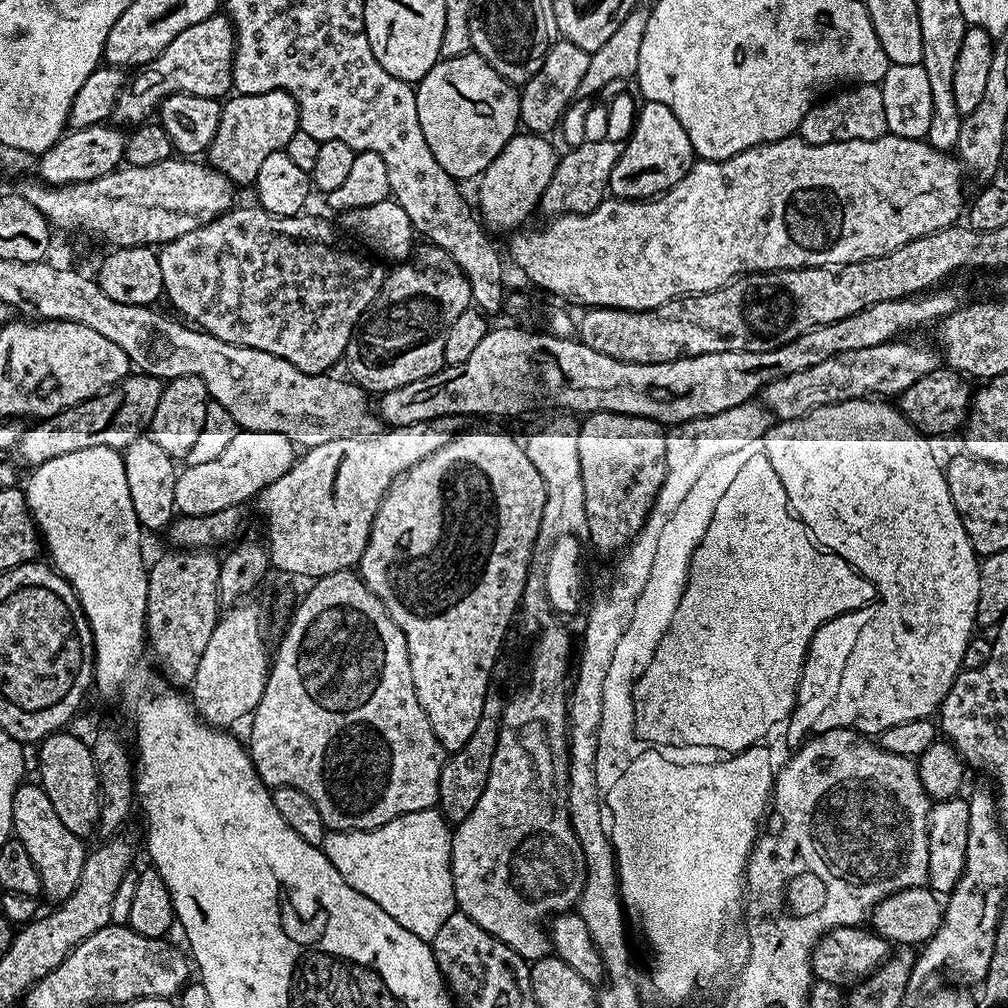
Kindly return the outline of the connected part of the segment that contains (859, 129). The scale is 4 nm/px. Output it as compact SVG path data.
M879 84L848 86L821 99L813 104L812 109L806 114L806 118L802 118L798 129L800 139L808 144L873 140L887 132L886 106L882 103L882 90Z

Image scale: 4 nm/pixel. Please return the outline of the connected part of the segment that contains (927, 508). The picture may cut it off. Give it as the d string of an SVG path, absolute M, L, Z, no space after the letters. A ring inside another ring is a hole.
M880 398L847 400L830 406L822 406L797 420L781 420L773 423L771 430L764 437L762 454L768 459L770 466L774 466L774 474L778 474L778 478L786 490L789 508L799 516L812 539L821 548L838 553L853 569L876 586L877 598L872 600L863 611L870 616L871 620L876 620L876 628L880 628L880 620L884 620L883 638L881 638L880 632L872 632L872 628L864 628L864 636L860 636L860 648L856 648L856 656L852 656L852 664L848 664L848 672L844 672L844 684L840 684L840 696L836 696L834 690L830 690L830 688L838 686L838 678L842 676L846 656L854 644L854 638L858 636L860 626L848 626L848 620L842 615L826 621L817 630L820 636L814 634L816 648L808 648L808 657L804 659L800 684L796 687L796 706L786 721L786 728L808 728L813 734L837 730L851 730L853 733L862 734L866 728L878 728L882 731L890 726L898 726L898 722L927 720L939 709L950 686L956 681L956 675L962 671L962 654L966 654L966 646L972 641L974 629L977 627L976 607L978 606L980 566L970 538L962 526L962 518L958 514L958 510L954 510L954 502L950 498L950 490L946 486L941 461L936 461L936 456L928 444L931 444L929 437L917 432L901 416L900 409L895 403L885 402Z

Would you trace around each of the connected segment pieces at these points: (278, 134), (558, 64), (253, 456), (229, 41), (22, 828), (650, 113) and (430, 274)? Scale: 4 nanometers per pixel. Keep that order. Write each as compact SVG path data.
M289 92L229 95L223 101L218 130L208 146L207 163L219 170L233 185L255 185L258 170L262 170L262 162L266 162L270 154L285 151L299 126L300 111Z
M560 38L548 49L542 66L520 92L520 124L529 133L548 134L556 123L565 119L569 104L577 99L582 77L590 70L592 57L582 46L574 46L574 42Z
M238 430L230 440L230 443L218 458L211 462L201 464L188 464L187 467L177 475L174 486L174 502L176 512L182 516L205 516L214 514L223 508L234 508L243 505L242 502L257 497L262 489L277 481L293 465L296 459L296 446L284 434L270 431L246 431Z
M217 14L182 30L182 34L178 34L178 38L174 38L162 54L158 54L158 58L143 65L142 70L133 75L137 76L125 83L114 102L111 123L116 126L139 126L174 92L205 96L211 100L227 97L232 88L232 55L235 52L236 29L227 15Z
M21 782L14 794L12 807L12 827L15 839L26 846L26 854L30 854L30 862L38 870L40 890L43 899L59 902L65 900L78 886L78 878L82 874L84 857L86 855L85 841L81 837L70 834L62 818L54 810L54 802L45 794L39 783Z
M649 100L639 105L632 134L623 145L614 170L610 170L608 192L621 200L650 200L664 195L676 185L694 163L694 153L690 146L690 138L686 138L686 130L682 130L682 122L674 118L670 106L662 106L662 102Z
M441 248L425 249L397 263L396 269L385 275L380 293L352 332L346 365L352 371L351 379L369 393L383 394L398 390L398 386L410 386L410 382L430 378L445 367L446 334L454 326L454 318L472 304L472 284L458 262Z

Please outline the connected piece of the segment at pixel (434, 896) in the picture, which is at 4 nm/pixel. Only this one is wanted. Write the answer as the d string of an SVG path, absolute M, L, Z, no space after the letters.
M427 808L426 810L418 810L410 814L395 816L390 822L386 822L382 826L378 826L369 832L329 831L327 835L325 835L322 847L326 858L330 858L334 870L338 870L338 874L342 874L342 878L351 888L358 890L358 894L366 894L366 898L370 898L370 902L378 902L378 906L382 906L382 910L386 910L386 914L390 914L390 918L394 918L394 922L406 926L406 930L418 934L418 938L431 942L434 938L434 934L438 934L438 926L442 926L442 922L446 922L446 918L450 918L450 914L457 911L454 882L452 881L452 846L451 843L446 842L444 826L446 827L446 819L440 808Z

